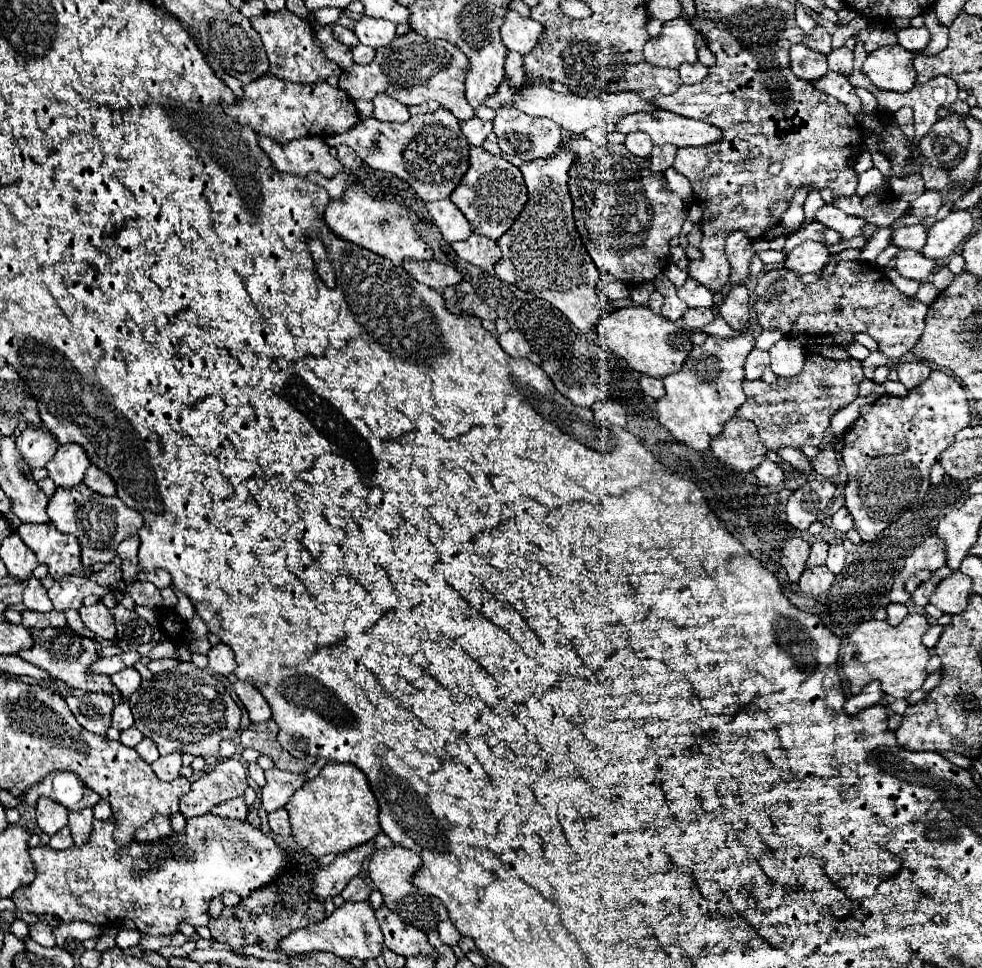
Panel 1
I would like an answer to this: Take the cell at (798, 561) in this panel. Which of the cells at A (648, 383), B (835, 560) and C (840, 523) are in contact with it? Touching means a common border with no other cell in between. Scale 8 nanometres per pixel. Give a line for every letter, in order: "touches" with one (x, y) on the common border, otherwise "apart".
A: apart
B: apart
C: apart

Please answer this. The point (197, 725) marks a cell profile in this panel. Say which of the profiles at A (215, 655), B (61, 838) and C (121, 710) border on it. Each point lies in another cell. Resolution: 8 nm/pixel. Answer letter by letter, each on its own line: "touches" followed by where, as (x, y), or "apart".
A: touches (213, 672)
B: apart
C: touches (131, 712)

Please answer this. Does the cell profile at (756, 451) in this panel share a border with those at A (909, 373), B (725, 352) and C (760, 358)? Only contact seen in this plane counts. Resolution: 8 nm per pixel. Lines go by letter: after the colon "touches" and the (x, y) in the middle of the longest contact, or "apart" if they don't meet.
A: apart
B: touches (720, 432)
C: apart

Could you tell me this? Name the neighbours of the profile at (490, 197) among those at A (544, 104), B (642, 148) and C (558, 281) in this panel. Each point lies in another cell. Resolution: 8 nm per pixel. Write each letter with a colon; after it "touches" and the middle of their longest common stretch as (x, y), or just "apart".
A: apart
B: apart
C: touches (524, 203)

